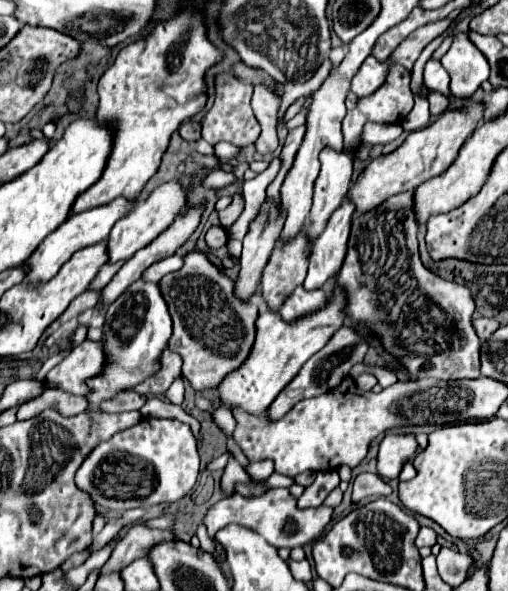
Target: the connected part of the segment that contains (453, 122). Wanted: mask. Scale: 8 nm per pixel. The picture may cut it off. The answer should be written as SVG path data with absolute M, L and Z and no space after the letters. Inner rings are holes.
M480 103L462 107L462 109L448 109L432 125L428 125L424 129L418 129L418 131L412 131L406 137L406 141L398 149L394 149L392 153L372 159L366 165L364 173L358 177L358 181L352 183L352 187L348 189L348 195L346 195L346 199L350 199L356 205L354 219L358 215L364 215L372 207L378 207L378 203L386 201L390 195L398 195L398 193L404 193L404 191L414 191L418 185L422 185L430 177L436 177L436 175L444 173L450 167L450 163L456 159L456 155L458 155L462 143L466 141L466 137L482 121L482 117L484 117L484 111L482 111Z

